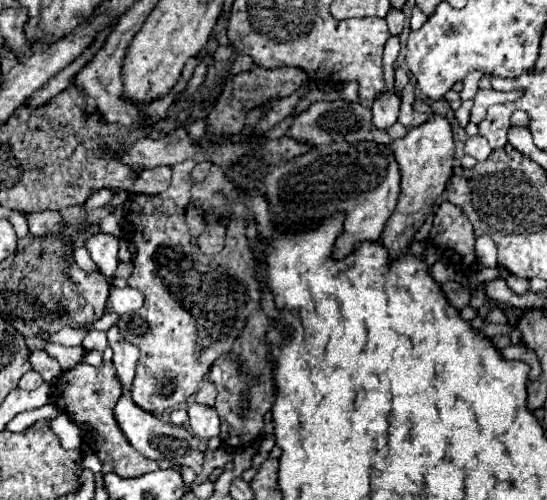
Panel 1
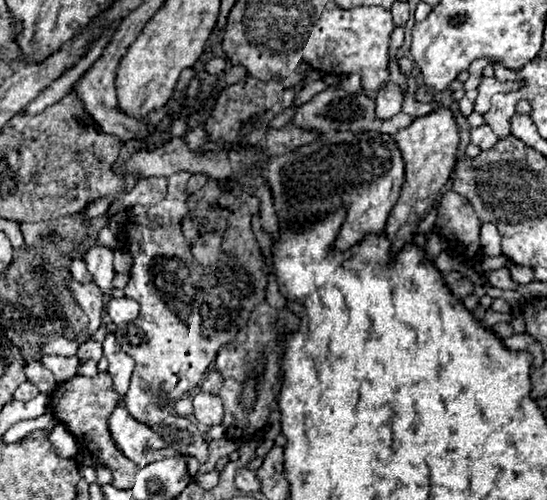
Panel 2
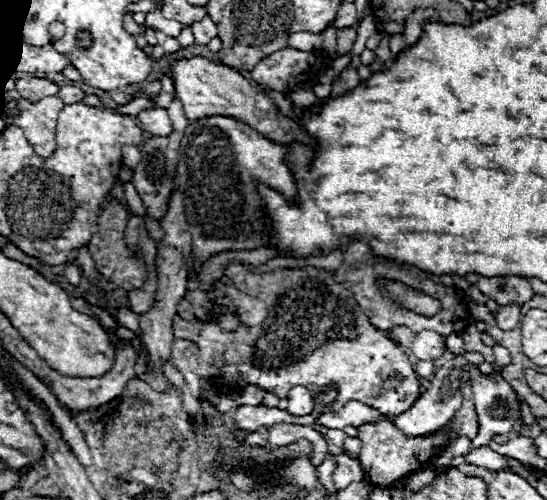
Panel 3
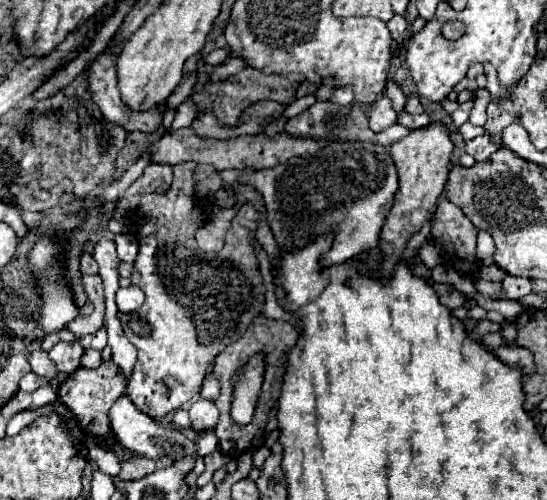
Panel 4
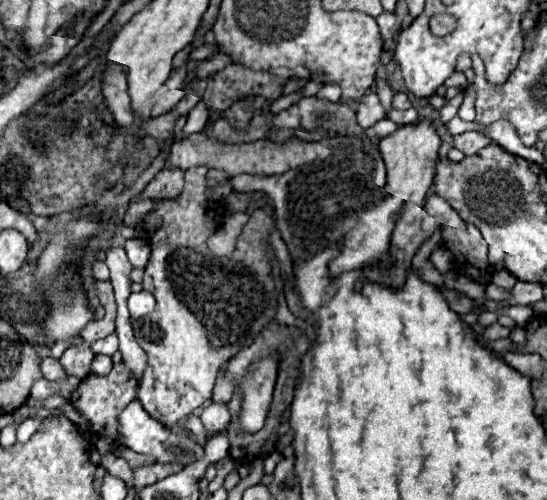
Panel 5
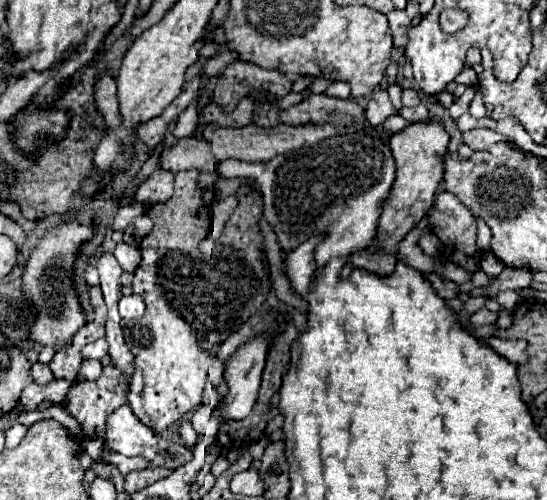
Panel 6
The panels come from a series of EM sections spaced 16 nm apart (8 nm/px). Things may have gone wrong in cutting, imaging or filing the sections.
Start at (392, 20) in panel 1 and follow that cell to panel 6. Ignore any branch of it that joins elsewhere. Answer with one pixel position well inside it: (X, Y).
(400, 25)

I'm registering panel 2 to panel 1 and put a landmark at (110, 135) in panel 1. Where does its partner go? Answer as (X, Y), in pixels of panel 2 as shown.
(106, 146)

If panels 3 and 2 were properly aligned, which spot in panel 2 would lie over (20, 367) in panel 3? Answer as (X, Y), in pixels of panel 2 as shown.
(115, 28)

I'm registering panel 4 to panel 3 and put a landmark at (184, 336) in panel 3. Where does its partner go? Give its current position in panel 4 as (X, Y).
(175, 175)

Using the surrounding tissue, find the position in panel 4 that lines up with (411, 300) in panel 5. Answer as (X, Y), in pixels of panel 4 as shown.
(400, 295)

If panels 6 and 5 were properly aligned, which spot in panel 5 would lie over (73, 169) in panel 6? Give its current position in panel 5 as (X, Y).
(83, 165)

